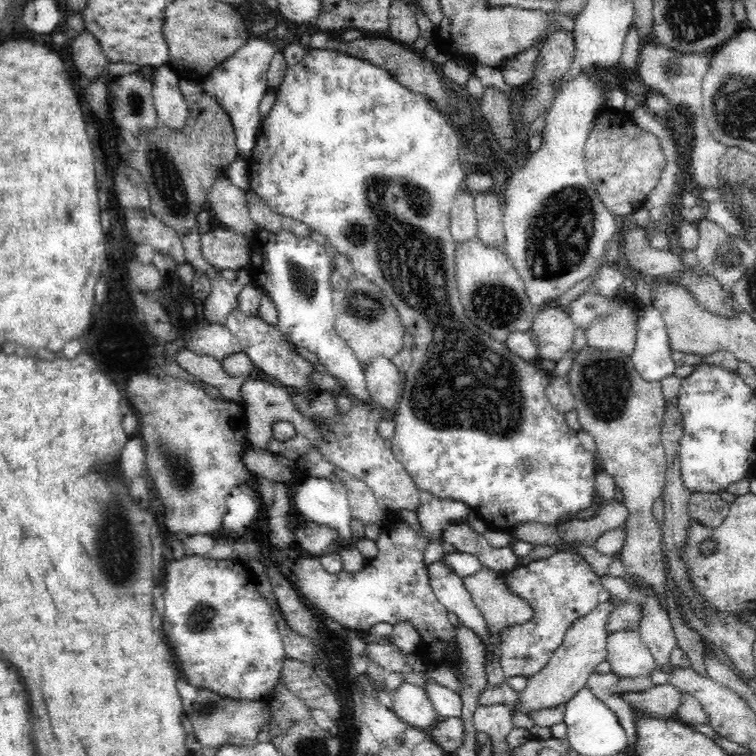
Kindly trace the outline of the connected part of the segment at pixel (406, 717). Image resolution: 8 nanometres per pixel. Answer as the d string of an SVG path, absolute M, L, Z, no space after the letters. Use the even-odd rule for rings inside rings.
M402 682L402 686L394 692L394 714L412 728L424 730L430 734L430 728L442 718L424 690L420 686Z

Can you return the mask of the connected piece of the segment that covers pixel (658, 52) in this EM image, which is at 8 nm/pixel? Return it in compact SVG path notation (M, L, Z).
M654 40L644 44L640 50L638 60L638 78L642 84L650 86L652 90L660 92L668 98L670 106L688 106L694 114L704 114L704 90L702 90L702 78L710 66L710 58L714 50L708 52L694 52L694 54L682 54L676 52L664 44L656 44Z

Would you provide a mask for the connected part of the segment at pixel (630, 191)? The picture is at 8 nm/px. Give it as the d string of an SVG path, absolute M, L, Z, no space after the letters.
M604 110L598 114L586 142L586 170L602 202L616 218L628 216L634 208L644 204L644 198L660 182L666 162L660 138L636 126L632 114L618 110Z

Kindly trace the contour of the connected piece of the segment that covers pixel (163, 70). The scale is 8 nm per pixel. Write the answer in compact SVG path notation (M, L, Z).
M170 64L156 68L152 96L160 122L164 122L168 128L182 130L190 114L190 102L186 102L184 92L180 92L180 78Z

